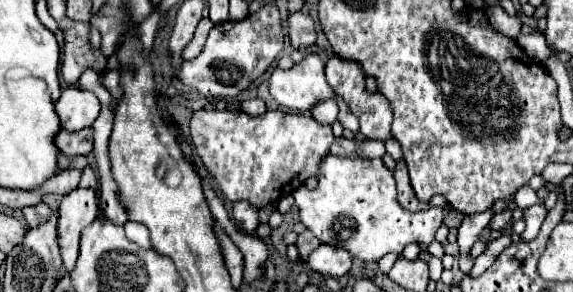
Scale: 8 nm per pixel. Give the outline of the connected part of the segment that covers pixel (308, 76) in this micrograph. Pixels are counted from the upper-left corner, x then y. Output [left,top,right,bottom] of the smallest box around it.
[270,52,359,133]

